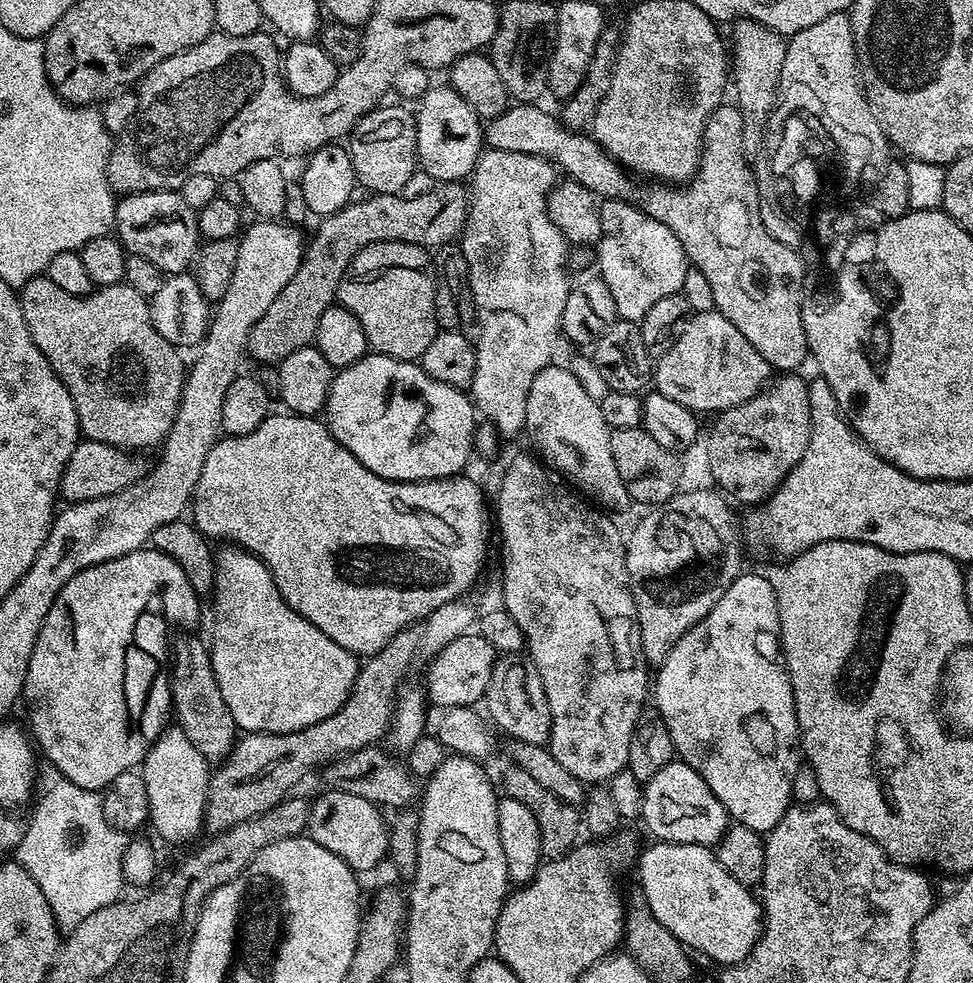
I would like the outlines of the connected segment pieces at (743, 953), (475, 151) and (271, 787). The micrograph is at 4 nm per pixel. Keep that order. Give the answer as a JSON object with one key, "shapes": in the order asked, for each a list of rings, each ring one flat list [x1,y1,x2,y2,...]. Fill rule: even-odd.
{"shapes":[[[652,842,648,849,641,851,638,856,638,864,640,860,640,888,644,901,650,906,650,910,654,914,654,918,658,918,658,922,662,922,662,926,666,926,666,930,670,930,670,934,674,934,674,938,678,938,685,948,693,953,701,952,704,956,709,956,712,960,717,960,720,966,731,966,733,964,741,964,750,954,750,950,754,950,754,946,760,937,760,931,764,929,764,909,761,901,752,897,753,889,747,884,738,882,738,878,734,878,726,870,726,866,722,866,722,862,718,862,715,851,707,844,665,844,663,842]],[[433,86,428,93,419,97,418,105,420,109,415,109,416,117,416,158,418,168,421,173,432,179,432,182,460,182,471,177,472,171,476,169,476,164,480,160,480,153,486,144,486,132,482,127,482,121,476,115,476,111,450,86]],[[415,627,404,628,398,634,394,636,386,644,383,650,377,652,375,656,369,656,359,665,356,681,354,686,350,690,350,694,346,698,346,702,341,708,334,714,330,714,330,718,322,718,322,722,314,722,314,726,306,726,302,730,294,730,293,732,244,732,243,735,237,739,236,743,232,745,231,752,224,757,222,763,219,765,220,768,211,773,208,777,208,801,206,802,206,810,204,811,204,828,209,831,209,833,215,834,218,832,224,832,230,826,234,826,238,822,246,822,250,818,255,816,260,816,263,812,268,812,271,810,275,804,279,804,281,800,285,799,289,795,288,792,300,779,303,778,307,772,312,772,315,768,323,769,325,766,332,763,340,756,345,756,348,752,357,752,359,748,371,748,373,746,379,745,381,741,385,739,388,735,388,728,392,725,392,713,396,711,396,697,405,683,404,675,412,668,412,663,418,660,418,653,420,651,420,632,417,631]]]}

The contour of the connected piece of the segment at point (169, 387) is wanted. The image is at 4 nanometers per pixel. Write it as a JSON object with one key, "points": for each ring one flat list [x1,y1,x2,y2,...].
{"points":[[44,274,34,277,30,282,26,282,23,288,19,289,18,295,22,306,22,314,26,318,28,335,31,336,34,346,38,346,38,350,42,350,46,362,50,362,50,366,54,370,54,374,58,374,62,386,66,386,66,390,70,390,70,398,74,398,74,410,80,419,80,430,83,439,97,440,103,444,125,450,140,450,136,448,159,449,168,436,168,431,174,422,176,411,180,405,180,398,184,395,186,364,180,361,181,353,176,345,166,342,166,338,162,338,162,334,158,334,158,330,154,330,149,297,138,294,138,290,134,290,134,286,123,282,93,290,86,296,75,296,74,294,66,294,66,290,54,286,54,282,50,282,47,275]]}

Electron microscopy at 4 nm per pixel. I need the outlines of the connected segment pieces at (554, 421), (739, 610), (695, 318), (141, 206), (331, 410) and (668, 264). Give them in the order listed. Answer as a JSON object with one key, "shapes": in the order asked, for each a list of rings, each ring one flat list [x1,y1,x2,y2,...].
{"shapes":[[[553,362,541,370,530,386,530,398,526,398,526,436,532,439,533,446,537,448,535,451,543,457,547,467,563,477,577,493,604,510,629,507,628,491,626,486,622,486,622,478,614,467,614,458,610,458,610,429,606,426,606,418,602,418,600,402,586,394,578,378,574,378,571,367,559,368,558,364]],[[747,572,736,577,735,582,726,590,726,594,722,594,722,598,718,598,718,602,714,602,714,606,710,610,710,614,706,614,706,618,702,618,691,630,682,634,682,638,676,643,674,650,670,650,664,663,659,665,657,672,660,673,657,676,655,673,654,676,654,704,656,700,656,708,660,711,657,712,659,719,663,720,666,730,670,730,675,755,693,768,702,778,702,782,706,782,706,786,710,786,710,790,714,790,714,798,718,798,718,802,722,802,722,806,735,823,755,832,766,834,774,826,778,826,778,822,786,815,793,803,794,774,798,774,798,770,802,767,802,749,800,727,796,721,794,694,790,686,788,668,784,665,784,657,780,650,780,623,778,622,776,590,771,579,768,581,766,577,759,576,756,572]],[[712,309,693,313,677,342,660,356,652,370,655,391,697,414,719,414,764,390,772,376,769,363,725,315]],[[176,190,121,195,116,201,114,232,131,255,154,262,154,266,165,274,187,273,193,267,202,244,197,209,186,206]],[[365,354,358,362,339,369,333,375,323,415,337,442,346,446,366,470,374,470,387,480,446,480,461,475,468,459,474,456,478,413,471,395,430,378,419,363,411,360]],[[604,200,600,204,601,236,595,245,596,264,600,267,599,279,610,286,610,294,614,298,616,315,621,320,638,322,646,318,647,312,661,298,670,298,670,294,681,294,689,270,688,256,682,250,682,242,670,230,670,226,662,226,658,218,650,218,641,208,626,200]]]}

